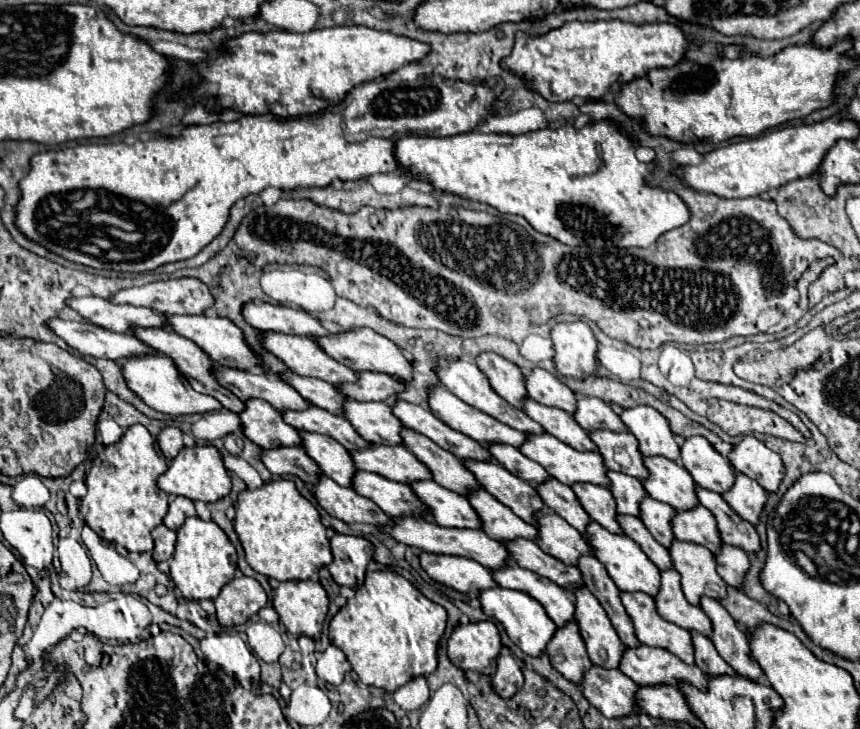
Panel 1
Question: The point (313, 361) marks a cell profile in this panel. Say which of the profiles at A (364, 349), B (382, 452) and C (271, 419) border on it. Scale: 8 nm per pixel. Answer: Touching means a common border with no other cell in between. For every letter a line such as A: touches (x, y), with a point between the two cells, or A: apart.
A: touches (333, 357)
B: apart
C: apart

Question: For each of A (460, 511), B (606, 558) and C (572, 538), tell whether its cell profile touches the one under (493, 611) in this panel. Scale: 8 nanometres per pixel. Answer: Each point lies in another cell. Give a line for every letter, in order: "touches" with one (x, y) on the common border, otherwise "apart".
A: apart
B: apart
C: apart

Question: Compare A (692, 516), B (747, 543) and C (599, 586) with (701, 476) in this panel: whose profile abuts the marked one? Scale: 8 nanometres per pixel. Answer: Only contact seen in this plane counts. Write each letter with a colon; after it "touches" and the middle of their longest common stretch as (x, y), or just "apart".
A: apart
B: touches (709, 490)
C: apart

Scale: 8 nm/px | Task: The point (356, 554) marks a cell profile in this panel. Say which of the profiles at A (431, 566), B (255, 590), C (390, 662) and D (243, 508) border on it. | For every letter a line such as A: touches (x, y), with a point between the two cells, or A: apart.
A: apart
B: apart
C: touches (363, 581)
D: touches (331, 553)

